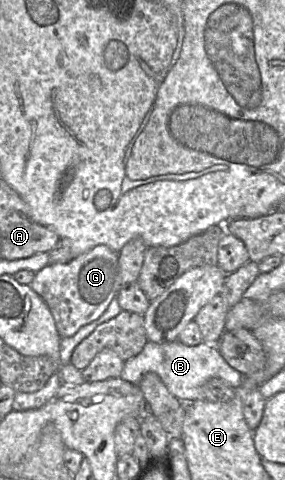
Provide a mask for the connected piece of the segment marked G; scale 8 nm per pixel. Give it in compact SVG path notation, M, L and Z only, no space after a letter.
M98 245L68 263L48 264L35 273L30 287L44 300L61 338L73 336L82 326L98 319L121 289L119 255L106 245Z

